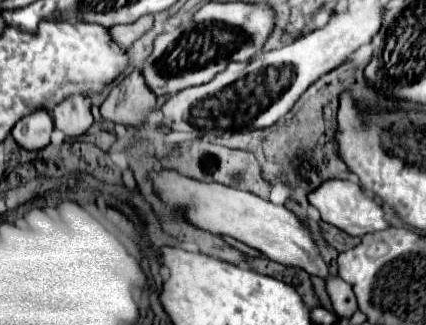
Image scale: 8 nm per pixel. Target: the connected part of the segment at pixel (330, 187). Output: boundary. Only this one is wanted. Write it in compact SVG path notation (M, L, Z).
M328 180L324 182L320 188L316 188L314 192L308 194L308 200L314 208L318 208L320 216L324 222L338 226L340 230L348 232L350 236L364 236L364 234L372 234L372 232L382 232L386 228L390 228L390 224L384 218L384 210L382 204L374 200L374 196L368 196L360 184L356 182L348 182L348 180Z

